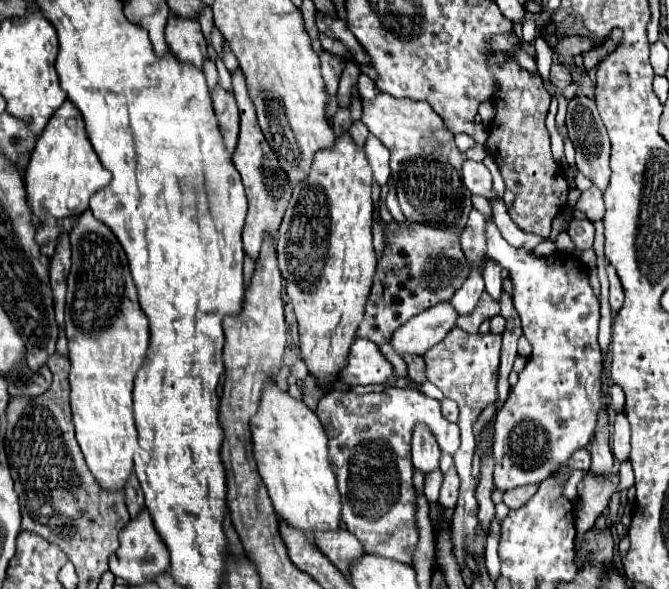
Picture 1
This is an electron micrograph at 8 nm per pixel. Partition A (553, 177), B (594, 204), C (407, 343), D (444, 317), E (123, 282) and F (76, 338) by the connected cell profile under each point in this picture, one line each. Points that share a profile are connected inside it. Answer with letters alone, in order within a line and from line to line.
A
B
C D
E F

